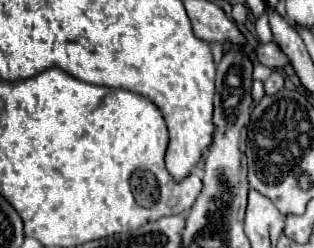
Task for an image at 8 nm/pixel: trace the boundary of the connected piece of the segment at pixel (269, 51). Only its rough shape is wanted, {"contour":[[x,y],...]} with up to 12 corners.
{"contour":[[260,43],[256,57],[262,65],[284,67],[288,57],[276,43]]}

